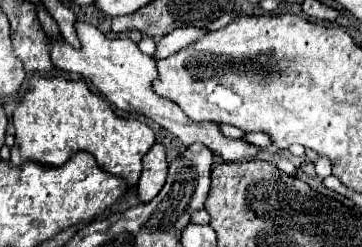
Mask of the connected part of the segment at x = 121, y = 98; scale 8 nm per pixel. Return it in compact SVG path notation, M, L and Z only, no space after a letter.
M82 21L74 23L74 31L80 41L80 47L70 45L62 35L46 37L46 45L50 49L50 59L52 59L54 67L64 69L64 71L74 71L74 73L88 77L98 87L98 91L102 91L106 95L106 99L112 101L118 109L128 111L128 113L138 113L138 115L144 115L144 117L156 121L160 127L174 133L186 147L194 145L194 143L204 143L208 149L214 151L214 155L222 157L224 161L242 161L244 157L252 157L258 153L258 147L248 145L242 139L224 137L220 133L218 125L214 125L210 121L200 121L200 123L190 121L186 117L186 113L174 101L156 95L152 89L152 81L158 77L156 61L152 57L144 55L134 41L108 39L98 27L82 23Z

